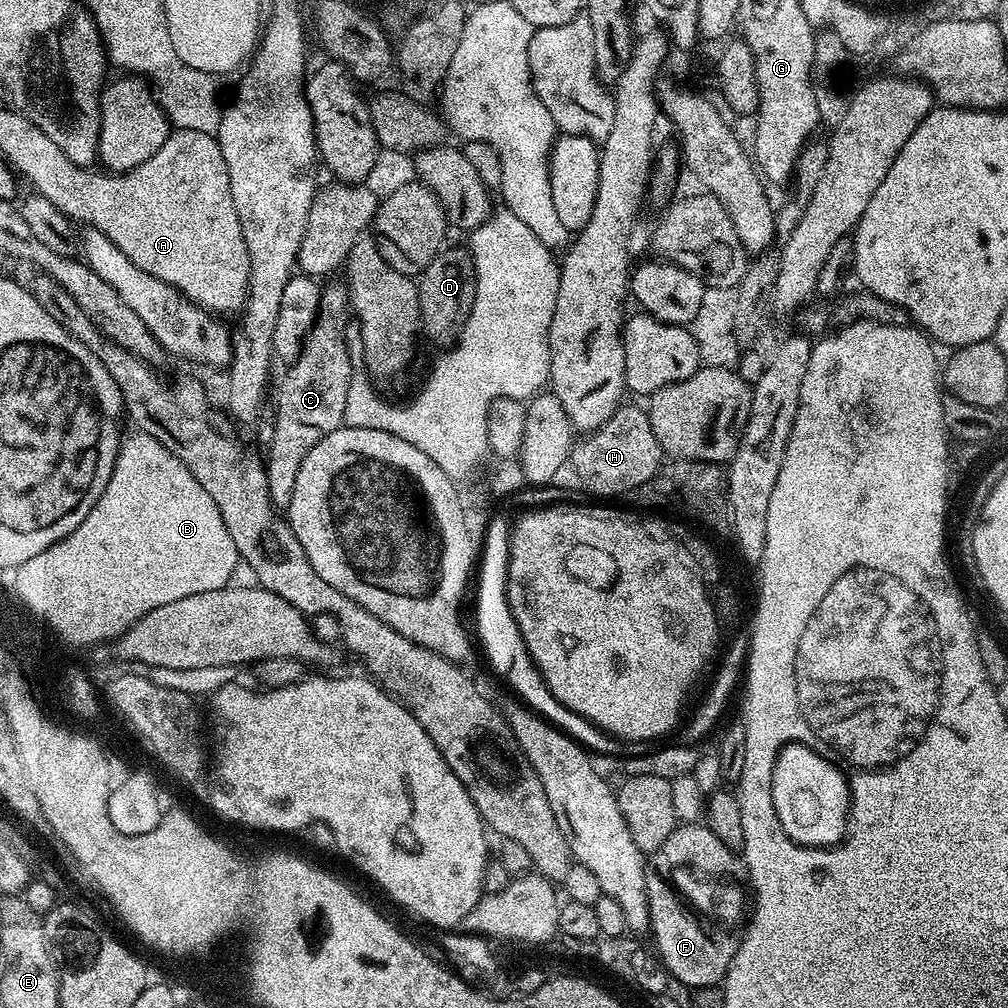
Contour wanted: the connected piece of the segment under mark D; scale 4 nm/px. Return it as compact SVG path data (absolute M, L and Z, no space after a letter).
M467 247L441 248L438 255L426 266L426 270L418 277L420 292L420 323L422 332L428 335L440 350L448 350L460 339L466 326L466 318L470 318L470 310L476 293L476 271L471 251Z

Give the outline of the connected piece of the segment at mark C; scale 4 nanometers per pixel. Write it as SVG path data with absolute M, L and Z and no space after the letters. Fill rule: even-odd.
M326 284L321 289L319 314L301 341L299 358L288 366L280 384L280 397L276 400L274 414L276 433L273 444L266 448L268 489L272 504L278 510L286 510L290 506L294 482L298 482L298 470L306 454L310 454L310 450L318 446L326 434L344 424L346 394L350 390L354 361L346 344L348 322L352 320L349 289L340 284Z

